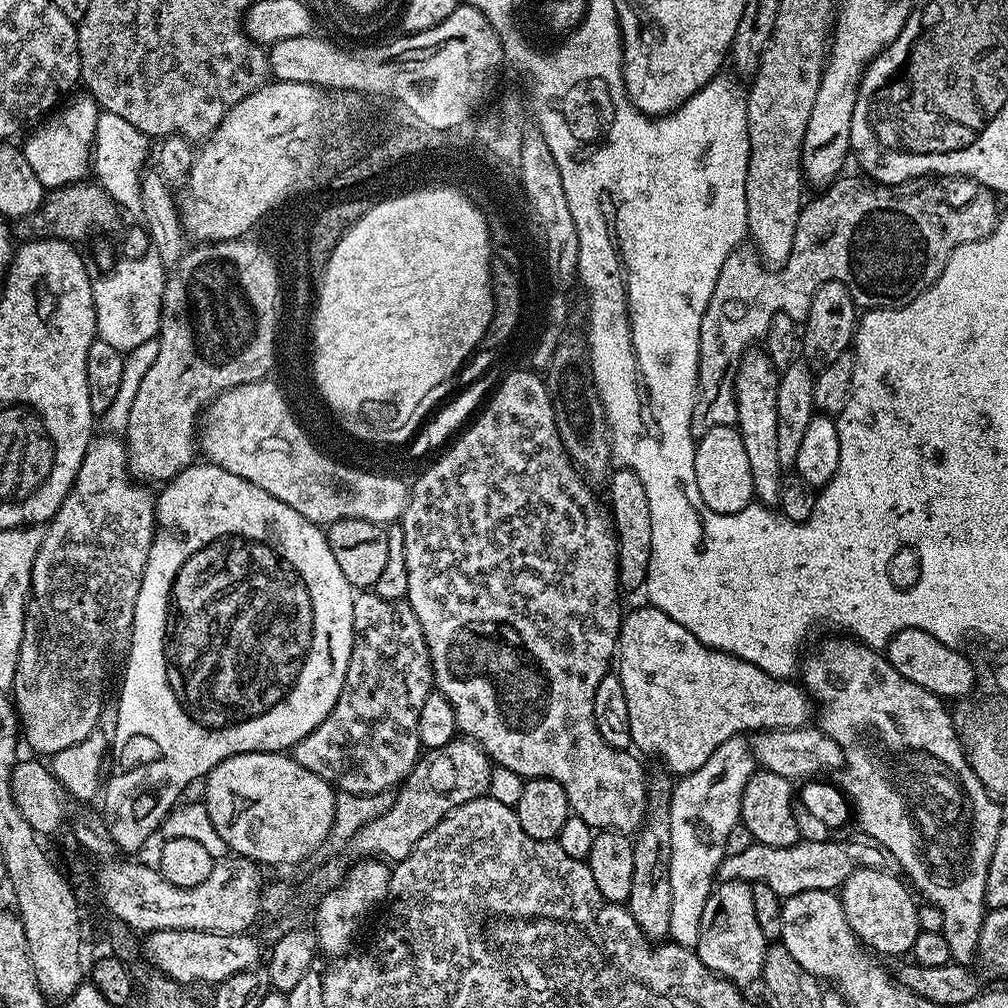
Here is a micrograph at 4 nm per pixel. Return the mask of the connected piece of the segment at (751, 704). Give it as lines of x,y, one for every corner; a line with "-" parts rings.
643,607
634,609
629,616
627,613
621,619
618,641
618,664
620,660
618,675
622,682
622,690
626,690
626,707
630,714
630,734
633,745
637,749
640,747
648,756
657,756
669,768
665,768
669,773
675,774
677,777
689,776
691,772
701,768
706,762
706,758
710,758
710,754
714,754
714,750
718,746
722,746
722,742
726,742
731,736
744,733
752,734
757,730
771,730
773,728
802,728
811,721
808,719
811,718
812,712
814,716
814,704
799,683
792,684
793,682
789,679
777,680
776,677
766,674
761,668
750,662
739,660
738,657
732,656
728,652
717,652
714,648
707,648
698,638
694,638
694,634
690,634
690,630
686,630
686,626
674,622
674,618
670,618
670,614
666,614
660,608

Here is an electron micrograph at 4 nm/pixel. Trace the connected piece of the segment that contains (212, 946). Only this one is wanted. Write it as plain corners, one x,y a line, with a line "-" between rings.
158,930
149,932
142,940
142,956
149,960
157,972
166,974
185,986
209,984
215,986
239,972
257,967
260,961
260,944
252,934
236,932
203,932
202,930

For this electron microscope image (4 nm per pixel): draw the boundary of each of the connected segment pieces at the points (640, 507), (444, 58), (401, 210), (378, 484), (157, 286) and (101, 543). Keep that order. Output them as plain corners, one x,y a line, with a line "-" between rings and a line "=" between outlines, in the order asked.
617,467
607,477
607,484
608,500
606,499
606,504
610,509
612,527
616,530
616,576
620,580
620,588
624,590
627,590
627,588
643,589
648,578
648,567
650,566
650,558
652,557
650,502
646,498
646,489
642,487
642,478
638,478
638,474
634,470
622,467
=
467,2
461,3
445,21
432,29
411,34
400,34
389,44
372,44
343,48
332,40
323,40
319,34
283,40
271,45
268,66
271,75
286,82
313,83
314,86
337,88
342,91
358,91
369,98
397,100
408,112
413,112
428,128
441,131
447,124
456,124
468,115
469,109
479,109
492,92
496,75
500,72
500,60
505,59
500,35
486,22
486,14
474,10
=
435,186
429,192
403,196
400,200
393,200
381,208
376,208
376,211
370,210
344,233
328,260
327,280
319,306
320,319
317,320
319,351
316,369
319,373
320,386
324,389
324,395
336,408
350,412
364,412
364,416
372,416
372,420
376,420
376,424
384,424
384,428
409,428
413,433
417,431
417,428
408,422
408,416
414,412
416,402
424,396
428,388
440,382
446,374
459,373
463,369
462,366
467,362
468,355
476,347
478,349
481,347
486,330
492,321
492,313
496,311
491,284
493,249
485,214
471,199
467,200
468,196
460,188
461,193
456,186
444,187
448,188
=
267,378
228,388
208,405
198,432
198,448
222,470
230,470
230,474
262,486
266,494
274,494
278,502
294,506
302,518
321,526
346,518
362,518
387,526
399,521
408,505
409,485
404,485
396,474
376,479
337,467
317,455
301,435
278,386
273,386
=
148,252
138,261
140,276
120,276
119,267
107,269
92,282
96,335
102,342
110,342
114,350
127,354
134,346
150,342
160,335
162,294
170,272
156,252
=
104,434
93,439
88,445
88,452
82,458
82,466
72,483
72,489
66,494
62,506
48,522
44,531
44,541
34,558
32,567
32,588
28,592
28,605
24,611
24,633
22,646
18,654
18,670
14,674
14,682
10,693
14,701
19,727
22,729
22,740
33,748
33,753
44,758
51,758
57,752
67,752
70,746
78,746
82,738
97,731
100,715
104,712
104,687
108,684
108,675
116,663
127,657
128,647
132,644
132,623
134,622
134,606
138,598
138,590
142,586
142,578
148,561
148,551
152,545
152,536
156,532
156,503
151,487
133,480
128,472
128,450
123,439
112,434

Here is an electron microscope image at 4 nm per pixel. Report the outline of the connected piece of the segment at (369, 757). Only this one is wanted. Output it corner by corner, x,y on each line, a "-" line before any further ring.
375,590
361,591
354,602
354,642
352,643
352,653
350,654
350,666
346,670
346,682
342,686
342,694
338,694
338,702
334,706
332,713
313,732
306,734
306,738
302,738
302,742
296,744
294,755
297,762
302,766
306,766
306,770
318,774
318,778
322,778
328,784
331,784
333,789
342,792
372,796
376,792
395,789
412,773
412,767
415,766
422,755
422,745
418,734
418,714
422,714
422,702
426,702
426,698
433,691
432,663
426,646
426,638
422,634
422,626
407,599
387,600
386,598
378,598

